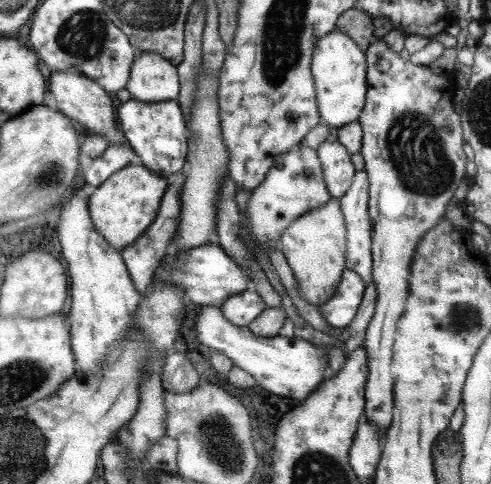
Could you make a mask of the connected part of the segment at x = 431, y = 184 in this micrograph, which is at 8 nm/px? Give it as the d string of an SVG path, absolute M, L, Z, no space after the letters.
M374 38L371 42L371 46L366 50L368 61L368 92L366 96L366 106L363 108L363 112L359 116L357 122L361 124L363 132L362 150L360 150L359 153L363 156L365 162L364 169L369 178L368 207L370 219L373 224L373 231L371 234L371 252L373 255L372 276L374 278L374 282L376 282L376 290L378 290L378 302L374 317L367 325L368 327L366 327L366 335L363 346L368 352L368 369L370 370L367 380L367 420L368 422L372 422L372 424L376 424L376 426L378 426L378 428L385 433L386 430L388 430L388 427L391 426L393 418L394 380L392 380L392 371L390 371L390 366L392 366L392 356L393 352L395 351L395 332L398 330L400 318L404 315L404 308L406 307L408 296L411 295L411 262L415 258L415 253L419 247L420 239L427 234L427 231L431 231L436 224L442 221L442 216L444 216L444 212L446 212L446 206L448 206L448 202L450 202L450 200L452 200L452 196L454 196L454 190L456 190L456 188L462 184L462 180L466 178L466 176L464 176L464 172L466 172L466 162L468 162L468 160L466 160L466 154L464 154L465 150L462 150L465 138L462 138L460 116L454 112L454 104L452 104L452 96L454 96L454 92L460 88L459 85L454 84L454 82L452 82L452 78L448 78L448 76L436 76L435 71L434 76L432 76L432 68L430 68L429 65L424 66L412 64L412 62L404 62L404 60L400 58L400 54L393 51L383 39Z

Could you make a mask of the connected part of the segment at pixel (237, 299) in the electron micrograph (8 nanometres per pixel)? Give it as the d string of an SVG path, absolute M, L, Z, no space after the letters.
M253 289L228 297L220 306L232 324L248 327L268 306Z

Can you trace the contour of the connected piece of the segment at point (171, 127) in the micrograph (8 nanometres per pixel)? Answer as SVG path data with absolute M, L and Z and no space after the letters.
M131 98L116 111L119 112L122 135L137 155L137 161L159 176L166 177L166 180L184 168L190 140L187 135L186 116L178 101L152 103Z

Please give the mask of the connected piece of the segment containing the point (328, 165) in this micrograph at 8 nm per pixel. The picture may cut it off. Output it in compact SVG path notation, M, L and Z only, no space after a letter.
M334 128L330 136L318 146L317 152L322 161L328 193L333 200L339 200L351 189L357 171L351 153L340 143Z

